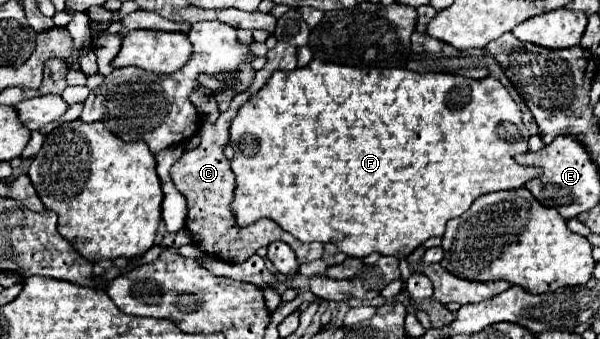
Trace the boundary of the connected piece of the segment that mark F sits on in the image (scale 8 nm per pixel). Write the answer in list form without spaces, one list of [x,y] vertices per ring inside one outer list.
[[[311,60],[305,68],[295,68],[291,72],[273,72],[267,84],[251,96],[237,112],[237,116],[229,124],[229,146],[235,156],[231,160],[231,168],[237,176],[237,188],[231,202],[231,212],[239,226],[249,226],[259,218],[271,218],[285,232],[293,234],[301,242],[333,242],[343,254],[353,258],[363,258],[371,252],[379,252],[383,256],[405,258],[415,248],[419,248],[425,240],[433,236],[443,236],[445,224],[467,212],[475,198],[499,190],[511,190],[525,186],[531,178],[539,176],[541,168],[521,166],[513,160],[517,152],[527,152],[529,132],[521,120],[521,110],[517,102],[511,98],[509,90],[495,78],[471,80],[455,74],[419,74],[407,68],[351,68],[341,64],[331,64],[323,60]]]

